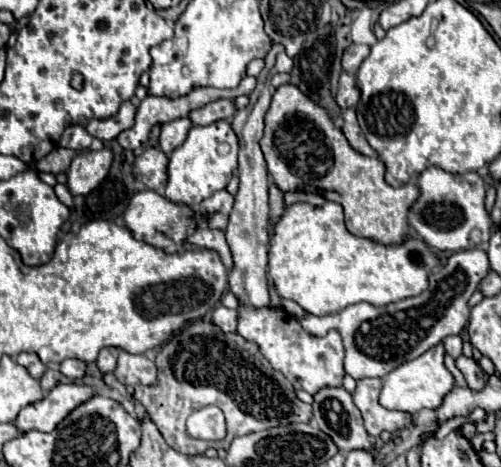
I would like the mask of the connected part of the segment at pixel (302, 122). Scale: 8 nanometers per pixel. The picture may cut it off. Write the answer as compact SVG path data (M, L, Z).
M290 83L278 87L264 121L266 131L260 141L262 153L266 157L270 177L282 191L312 191L314 187L322 193L322 173L328 173L332 167L344 181L338 179L338 185L342 183L342 187L332 189L324 183L324 197L344 207L346 227L352 235L366 237L382 245L400 245L410 239L410 223L406 223L406 215L414 205L414 199L418 199L418 185L410 181L398 189L390 187L384 179L384 163L356 153L342 131L334 127L328 113L310 101L298 87Z

